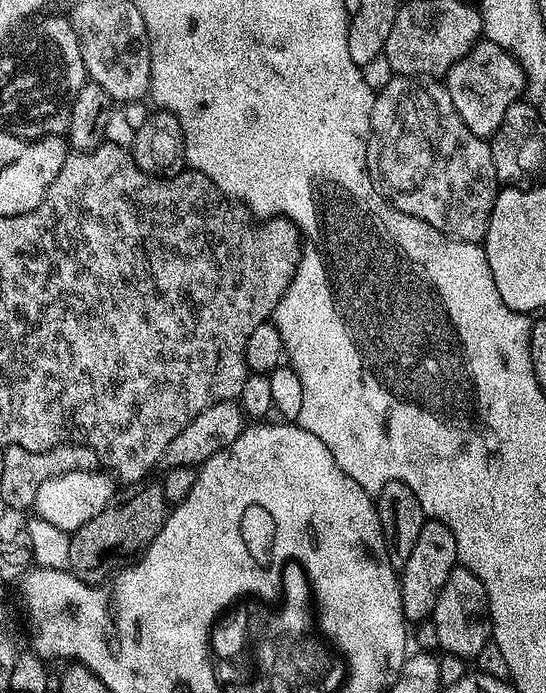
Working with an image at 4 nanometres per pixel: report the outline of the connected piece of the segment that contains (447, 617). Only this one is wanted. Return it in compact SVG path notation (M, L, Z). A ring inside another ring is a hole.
M457 566L446 578L446 586L438 594L430 619L437 630L439 651L449 656L475 658L492 639L492 619L488 609L486 586L470 569Z

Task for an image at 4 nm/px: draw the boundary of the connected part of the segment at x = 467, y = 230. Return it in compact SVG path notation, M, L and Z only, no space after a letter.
M397 75L391 79L385 82L384 89L376 92L372 111L372 131L378 136L380 132L380 153L374 156L374 180L379 191L395 208L422 218L422 222L434 226L434 230L455 240L480 244L498 191L491 143L470 134L466 122L462 122L458 110L454 110L447 87L439 79Z

